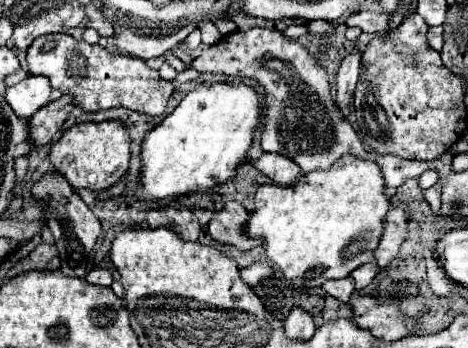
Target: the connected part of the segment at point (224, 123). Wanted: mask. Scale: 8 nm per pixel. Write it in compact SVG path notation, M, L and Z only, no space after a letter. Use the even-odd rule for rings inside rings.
M243 83L199 85L145 137L141 185L135 195L141 199L179 197L225 183L245 161L259 117L259 95L253 87Z

